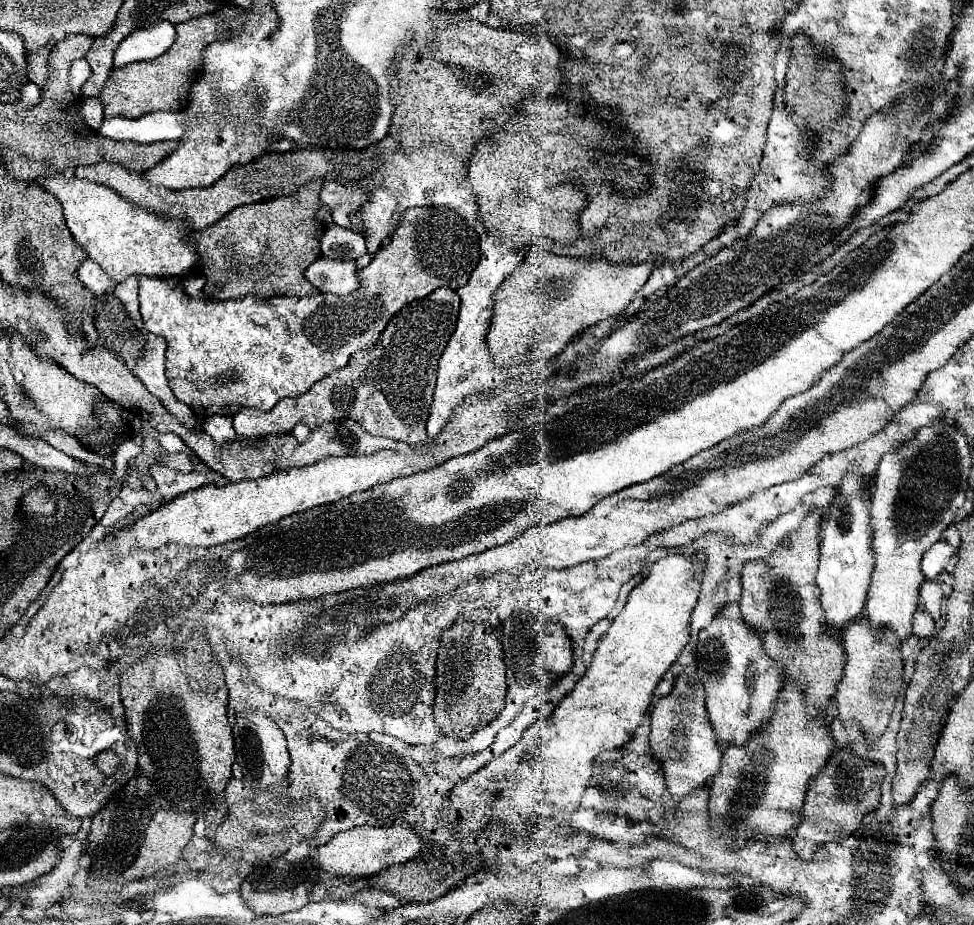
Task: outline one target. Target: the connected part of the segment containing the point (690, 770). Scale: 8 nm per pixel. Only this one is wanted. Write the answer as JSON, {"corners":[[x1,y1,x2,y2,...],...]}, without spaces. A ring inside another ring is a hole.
{"corners":[[683,677,677,679,673,691,651,707,649,743,653,757,661,763,667,791,675,803,683,801,683,797,693,793,697,787,705,787,719,773,723,753,707,721,703,687,693,687]]}

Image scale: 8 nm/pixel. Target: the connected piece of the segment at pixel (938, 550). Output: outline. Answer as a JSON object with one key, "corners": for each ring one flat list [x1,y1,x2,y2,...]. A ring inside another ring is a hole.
{"corners":[[937,541,935,545,931,545,931,549,925,553,923,561,921,561,921,571,927,579,935,579,945,565,949,563,949,559,955,555,955,549,945,543,945,541]]}

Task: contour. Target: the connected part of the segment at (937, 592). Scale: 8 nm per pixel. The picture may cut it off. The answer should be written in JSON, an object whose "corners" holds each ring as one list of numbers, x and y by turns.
{"corners":[[923,583,919,589,919,601,923,605,923,609,933,617,939,619,941,617,941,599,943,599,943,591,937,583]]}

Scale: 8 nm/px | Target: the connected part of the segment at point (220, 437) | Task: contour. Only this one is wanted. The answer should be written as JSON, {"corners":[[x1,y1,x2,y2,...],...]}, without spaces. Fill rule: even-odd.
{"corners":[[221,415,207,417,203,421,203,431,211,435,215,445,219,445,221,449,229,449,231,443,237,439,237,433,231,425,231,417,221,417]]}

